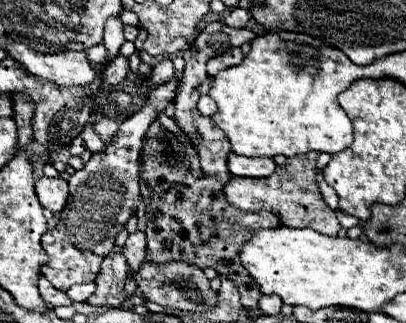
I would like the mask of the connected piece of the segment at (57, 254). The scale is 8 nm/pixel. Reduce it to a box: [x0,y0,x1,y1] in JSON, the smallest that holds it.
[42,77,178,291]

